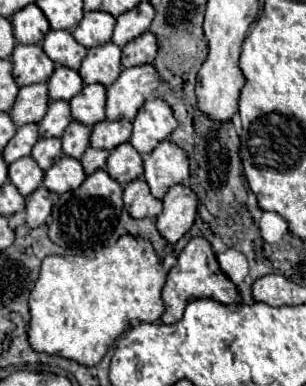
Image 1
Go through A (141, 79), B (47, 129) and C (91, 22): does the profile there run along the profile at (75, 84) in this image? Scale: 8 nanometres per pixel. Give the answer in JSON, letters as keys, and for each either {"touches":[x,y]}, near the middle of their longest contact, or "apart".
{"A":"apart","B":{"touches":[59,100]},"C":"apart"}

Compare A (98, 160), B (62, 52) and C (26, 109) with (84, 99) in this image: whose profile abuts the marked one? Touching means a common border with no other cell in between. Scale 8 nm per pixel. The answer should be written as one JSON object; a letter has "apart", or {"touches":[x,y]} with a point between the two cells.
{"A":"apart","B":"apart","C":"apart"}

